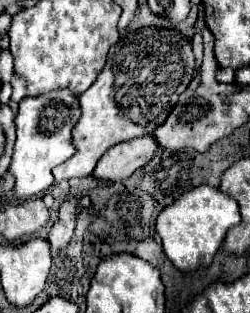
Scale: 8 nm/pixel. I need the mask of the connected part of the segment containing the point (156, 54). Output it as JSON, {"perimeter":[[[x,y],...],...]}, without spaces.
{"perimeter":[[[142,27],[110,47],[106,67],[90,89],[80,95],[82,117],[74,127],[76,155],[54,169],[56,181],[92,175],[98,159],[116,143],[150,135],[166,121],[178,95],[194,77],[194,53],[186,35],[164,27]]]}

